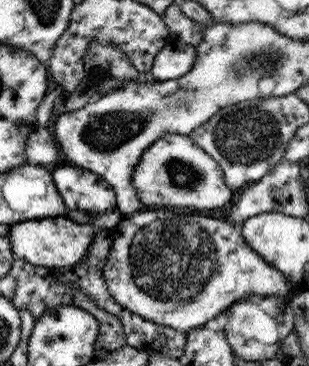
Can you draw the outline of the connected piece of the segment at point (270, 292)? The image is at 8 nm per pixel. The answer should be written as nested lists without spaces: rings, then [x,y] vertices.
[[[148,208],[142,211],[138,210],[122,217],[114,227],[112,240],[112,245],[105,257],[106,261],[104,261],[104,265],[100,267],[102,279],[104,279],[110,299],[112,299],[116,305],[120,305],[120,308],[126,309],[126,311],[130,311],[130,313],[137,314],[152,323],[174,329],[174,331],[188,332],[191,329],[202,326],[206,321],[210,321],[210,319],[219,313],[224,313],[224,310],[230,308],[230,305],[234,304],[234,302],[242,300],[242,298],[246,296],[246,293],[250,293],[250,296],[276,296],[276,298],[280,298],[280,301],[287,300],[293,294],[292,287],[286,282],[286,279],[282,279],[282,275],[280,275],[274,267],[268,265],[268,263],[264,263],[264,261],[260,259],[260,256],[256,255],[256,253],[244,243],[244,238],[236,233],[236,227],[230,227],[228,223],[222,223],[222,221],[218,221],[218,219],[198,217],[198,215],[176,215],[176,213],[159,211],[157,208]]]

